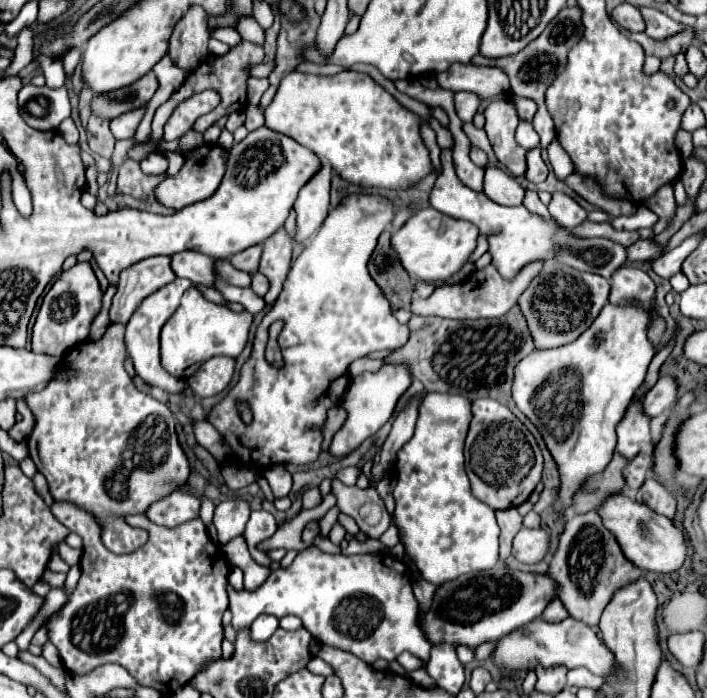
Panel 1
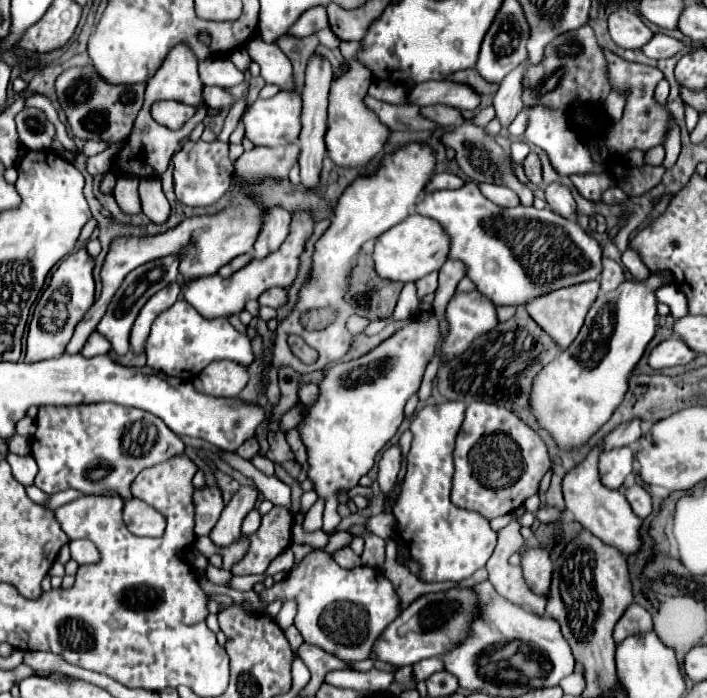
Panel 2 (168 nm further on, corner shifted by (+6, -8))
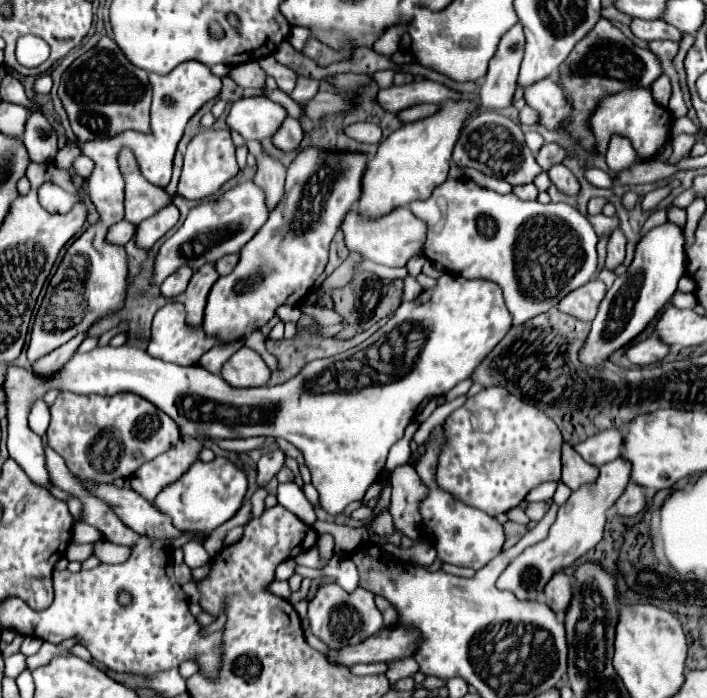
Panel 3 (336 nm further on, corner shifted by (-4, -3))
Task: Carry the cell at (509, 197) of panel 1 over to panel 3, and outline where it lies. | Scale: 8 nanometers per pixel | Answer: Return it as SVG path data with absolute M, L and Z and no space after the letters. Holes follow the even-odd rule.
M528 183L528 185L520 185L520 187L514 187L514 195L520 197L520 199L526 199L526 201L532 201L538 197L538 189L534 183Z

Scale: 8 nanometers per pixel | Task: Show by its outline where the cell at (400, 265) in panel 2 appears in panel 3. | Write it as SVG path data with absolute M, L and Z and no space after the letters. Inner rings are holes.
M398 207L398 211L390 211L380 219L368 219L364 215L358 215L356 209L352 209L344 217L344 223L340 225L340 229L344 233L344 243L348 251L358 253L368 261L374 261L386 267L404 267L412 255L422 253L422 243L426 237L424 221L416 219L408 207Z

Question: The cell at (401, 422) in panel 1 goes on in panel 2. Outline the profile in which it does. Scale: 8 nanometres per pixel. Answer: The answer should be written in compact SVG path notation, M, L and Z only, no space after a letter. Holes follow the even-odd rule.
M392 444L388 450L384 450L382 460L378 462L378 484L384 494L390 492L396 482L396 476L400 472L400 460L400 444Z

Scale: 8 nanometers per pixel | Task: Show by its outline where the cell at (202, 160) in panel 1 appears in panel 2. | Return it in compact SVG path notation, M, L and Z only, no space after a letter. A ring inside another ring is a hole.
M186 142L174 156L174 192L176 198L186 206L210 206L218 202L230 188L232 178L232 160L228 158L228 144L216 142Z

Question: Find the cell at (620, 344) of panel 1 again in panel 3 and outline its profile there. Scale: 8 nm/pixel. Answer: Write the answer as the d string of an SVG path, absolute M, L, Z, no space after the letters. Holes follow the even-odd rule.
M672 221L650 229L642 241L636 245L636 255L626 273L616 277L614 285L608 289L604 301L600 303L598 315L592 321L592 331L580 351L582 363L588 367L600 367L610 353L626 347L640 331L646 329L650 321L658 317L662 307L670 301L678 287L680 277L686 271L684 255L684 231Z

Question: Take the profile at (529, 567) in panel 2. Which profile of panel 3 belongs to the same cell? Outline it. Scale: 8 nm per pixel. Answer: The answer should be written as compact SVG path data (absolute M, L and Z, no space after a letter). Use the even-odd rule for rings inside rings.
M556 573L546 589L544 589L544 603L558 615L558 619L564 619L572 599L572 589L570 589L570 577L566 573Z

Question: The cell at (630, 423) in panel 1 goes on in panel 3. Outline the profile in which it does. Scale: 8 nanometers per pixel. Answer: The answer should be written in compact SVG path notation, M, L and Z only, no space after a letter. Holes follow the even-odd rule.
M616 459L598 467L600 473L596 481L580 487L576 493L572 491L570 499L558 507L558 517L552 523L548 537L530 545L514 561L510 561L510 565L502 571L496 585L500 589L512 591L516 599L540 601L548 579L552 579L556 571L566 571L568 567L574 565L576 559L580 559L582 555L586 555L590 549L594 549L600 543L604 523L606 523L606 511L616 503L620 493L624 493L624 487L630 483L628 467L630 467L628 461L624 459Z

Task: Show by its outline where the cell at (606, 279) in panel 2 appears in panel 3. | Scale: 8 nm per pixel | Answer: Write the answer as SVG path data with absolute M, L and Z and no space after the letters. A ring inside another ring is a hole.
M616 227L610 231L608 239L608 259L606 259L606 269L614 269L624 261L624 247L626 247L626 237L624 233Z

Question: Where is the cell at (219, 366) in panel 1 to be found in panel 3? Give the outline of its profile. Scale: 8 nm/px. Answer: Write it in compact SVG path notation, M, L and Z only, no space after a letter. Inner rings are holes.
M242 345L222 367L220 373L232 387L262 387L270 379L264 359L250 347Z

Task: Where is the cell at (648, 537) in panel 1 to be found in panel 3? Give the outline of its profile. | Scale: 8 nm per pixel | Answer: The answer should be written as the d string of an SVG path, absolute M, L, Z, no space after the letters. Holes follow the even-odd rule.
M562 443L562 477L560 481L566 483L572 491L576 491L584 483L592 483L598 477L598 469L586 463L570 443Z

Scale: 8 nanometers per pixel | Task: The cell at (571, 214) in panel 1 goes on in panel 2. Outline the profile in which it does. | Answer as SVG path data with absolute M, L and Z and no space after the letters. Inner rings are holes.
M550 184L546 188L546 202L548 202L548 208L568 220L576 220L576 202L570 194L570 190L562 184Z

